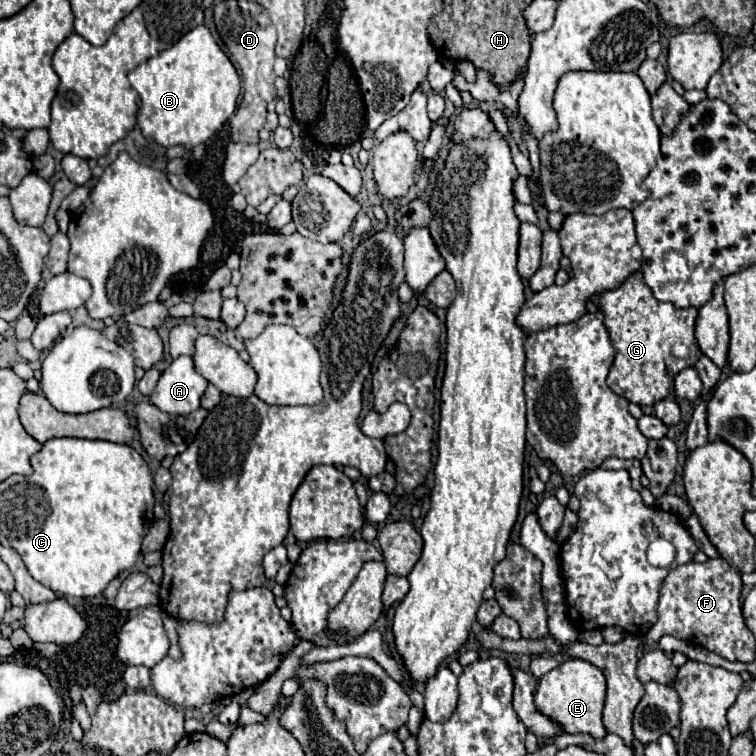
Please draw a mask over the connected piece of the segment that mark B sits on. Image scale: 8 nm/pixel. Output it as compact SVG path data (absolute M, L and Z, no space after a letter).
M198 25L170 49L140 63L128 79L142 99L138 111L142 135L162 147L196 147L210 139L234 113L240 95L240 77L206 25Z

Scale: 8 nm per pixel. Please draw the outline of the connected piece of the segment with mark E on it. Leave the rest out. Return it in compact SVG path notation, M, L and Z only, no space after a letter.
M568 659L540 679L534 705L550 721L558 723L564 733L584 733L592 735L594 739L602 739L606 735L606 729L602 725L604 697L606 697L604 673L588 661Z

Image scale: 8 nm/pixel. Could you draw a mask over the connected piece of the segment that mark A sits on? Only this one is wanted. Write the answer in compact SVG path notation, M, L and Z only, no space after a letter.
M180 355L168 365L166 371L162 371L150 401L166 413L188 415L200 407L200 397L206 387L208 381L194 371L192 357Z

